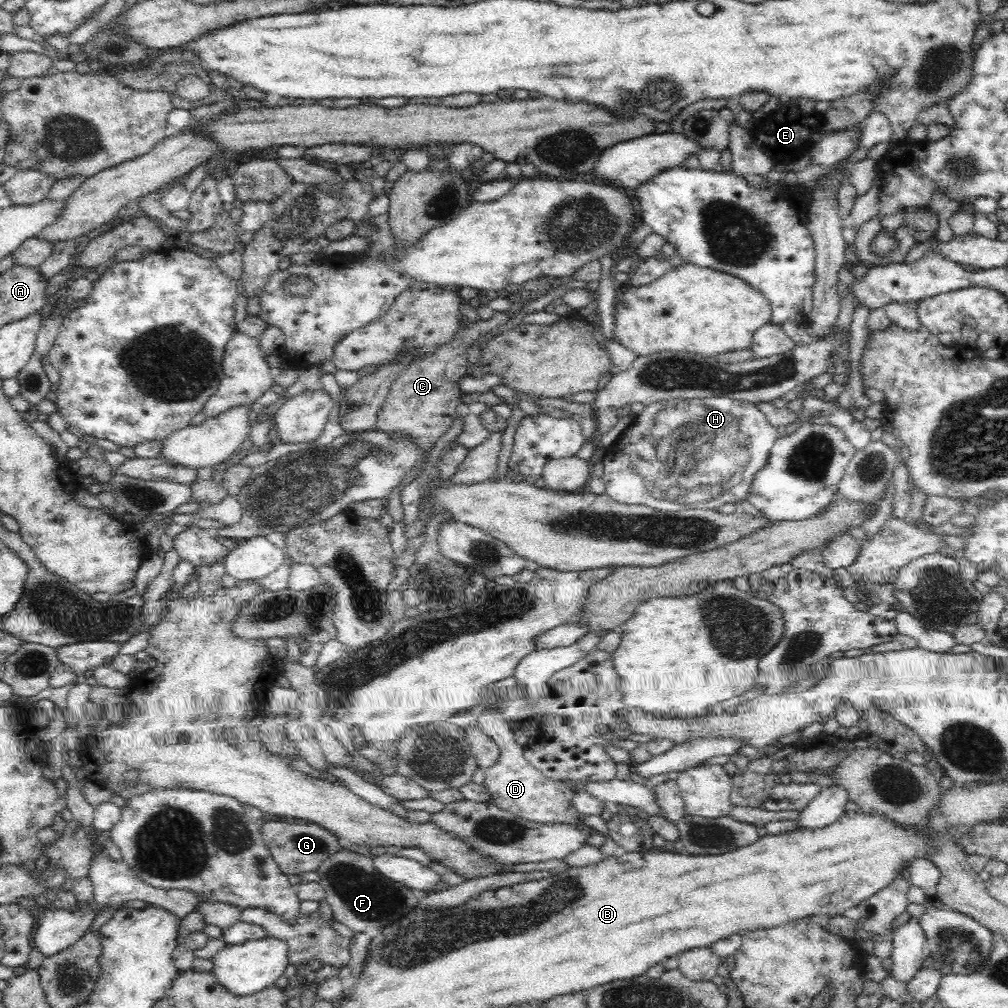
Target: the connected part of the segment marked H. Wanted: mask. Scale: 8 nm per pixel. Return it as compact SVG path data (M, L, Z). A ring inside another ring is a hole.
M704 397L703 399L683 399L675 398L653 402L644 406L642 413L635 416L633 422L622 432L615 443L610 446L611 451L608 454L628 454L628 460L608 460L606 458L606 470L603 474L603 483L605 484L605 493L622 504L627 505L646 505L657 511L676 512L682 509L700 509L710 510L718 509L722 504L732 504L732 502L742 502L746 500L747 494L750 492L752 481L755 474L766 466L768 456L770 456L772 445L776 439L780 437L776 431L776 427L767 423L766 415L762 414L752 403L746 401L731 400L728 397Z

